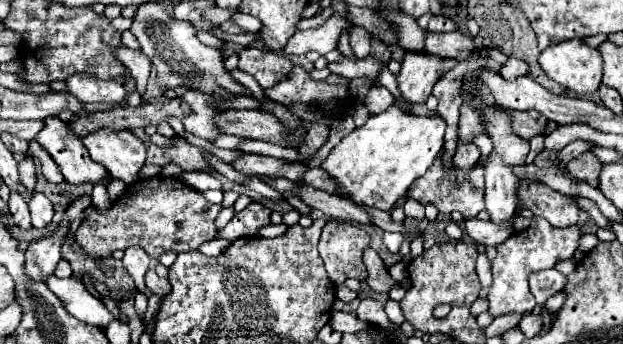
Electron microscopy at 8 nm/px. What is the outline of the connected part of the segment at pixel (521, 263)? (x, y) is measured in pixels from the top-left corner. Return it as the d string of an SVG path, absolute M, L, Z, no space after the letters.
M580 209L580 223L576 227L564 227L564 229L556 229L546 219L534 217L526 231L516 233L516 235L508 237L504 243L500 243L496 247L498 255L492 261L494 283L492 283L490 293L488 293L490 313L494 317L498 317L498 315L504 315L504 313L532 311L536 301L529 288L528 277L530 273L552 269L558 261L570 259L574 255L576 247L578 247L578 241L582 237L582 229L584 229L586 223L588 223L588 213L584 209Z

